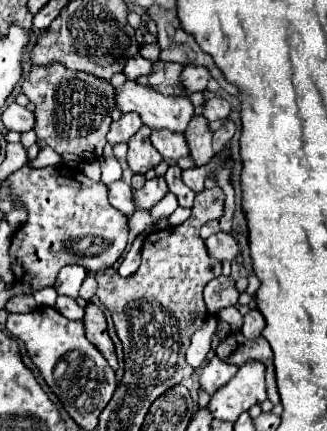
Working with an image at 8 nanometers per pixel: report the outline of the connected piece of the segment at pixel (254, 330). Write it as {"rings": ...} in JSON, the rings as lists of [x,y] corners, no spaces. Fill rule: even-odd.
{"rings":[[[253,309],[253,311],[249,311],[249,313],[245,315],[245,323],[243,323],[241,333],[243,333],[247,339],[257,339],[257,337],[261,335],[263,327],[265,327],[263,315],[261,315],[257,309]]]}

